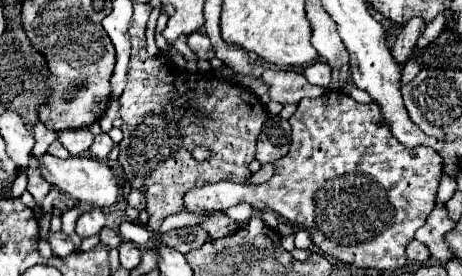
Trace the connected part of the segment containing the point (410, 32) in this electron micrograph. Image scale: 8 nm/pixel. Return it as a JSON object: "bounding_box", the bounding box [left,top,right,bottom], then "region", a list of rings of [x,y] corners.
{"bounding_box":[392,19,426,65],"region":[[[410,19],[410,23],[404,23],[404,25],[402,25],[402,31],[398,33],[396,43],[394,43],[394,47],[392,47],[392,55],[394,55],[394,59],[396,59],[400,65],[406,63],[412,47],[416,45],[418,37],[422,35],[424,27],[426,27],[426,21],[424,21],[424,19]]]}

